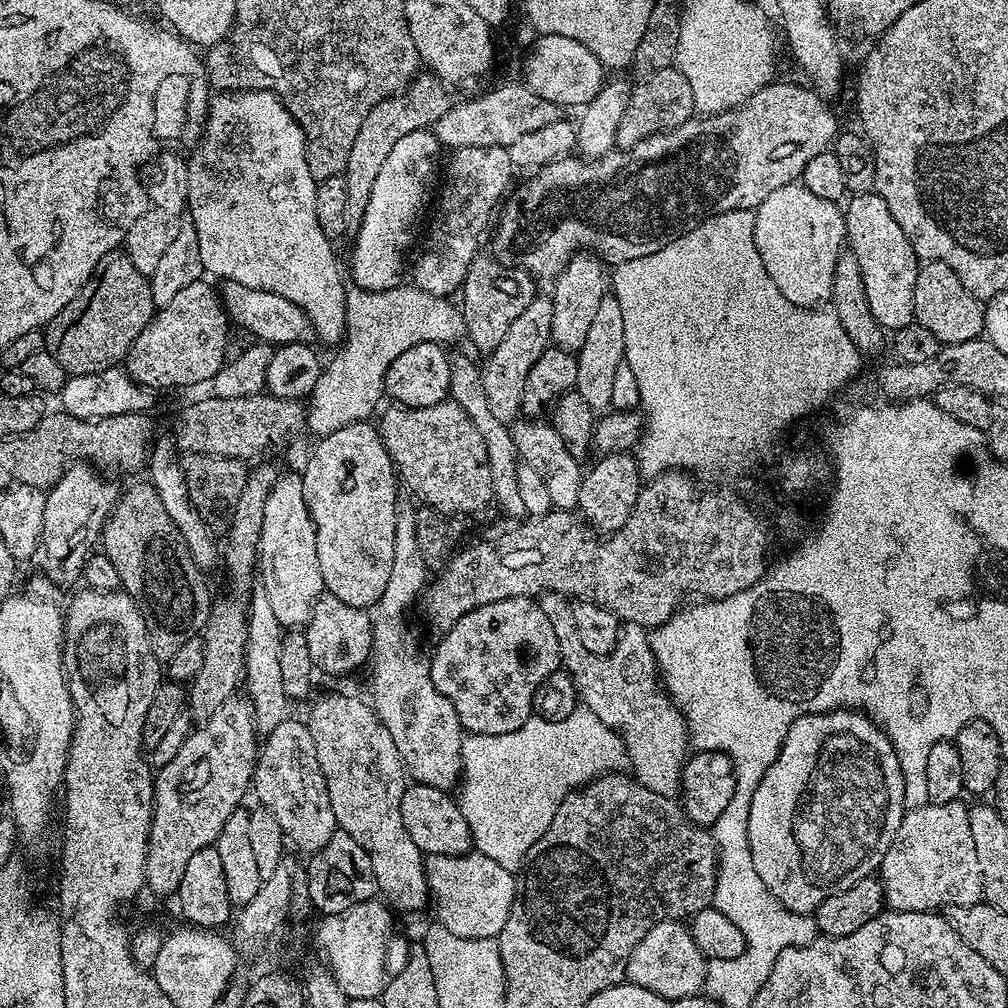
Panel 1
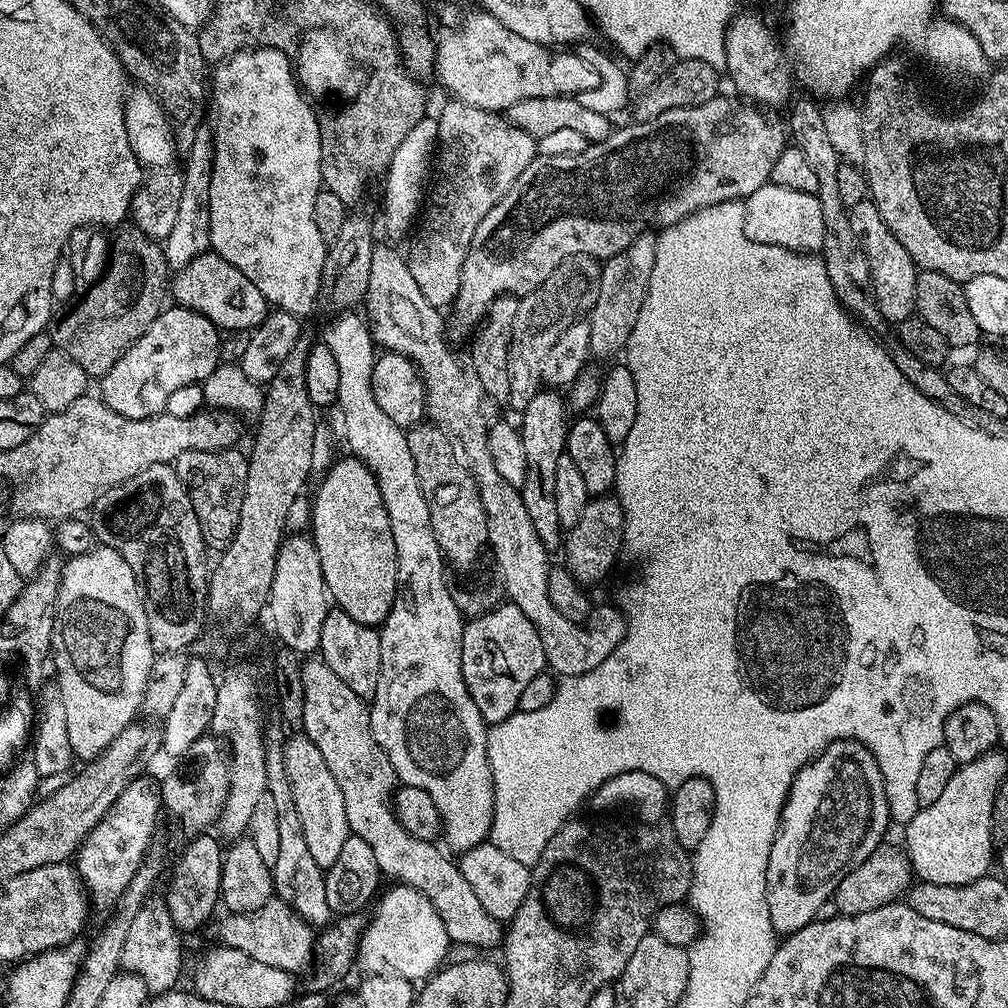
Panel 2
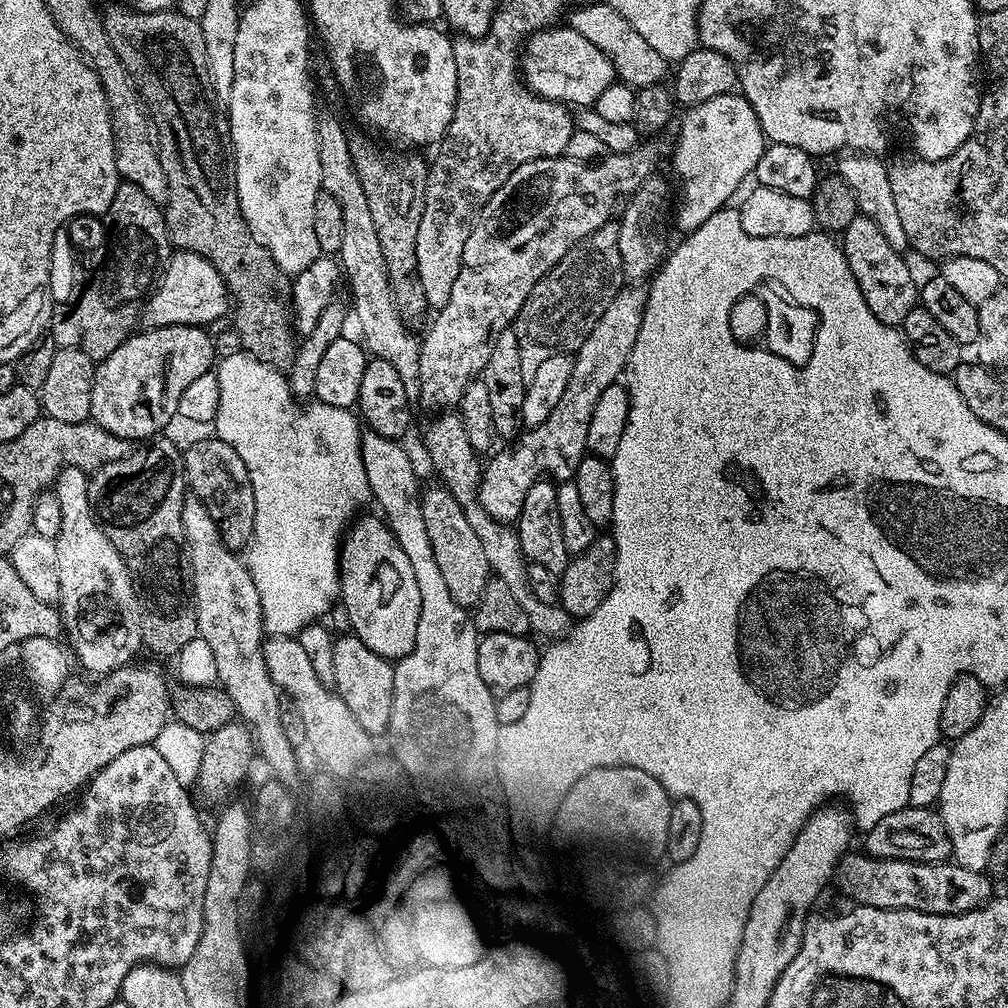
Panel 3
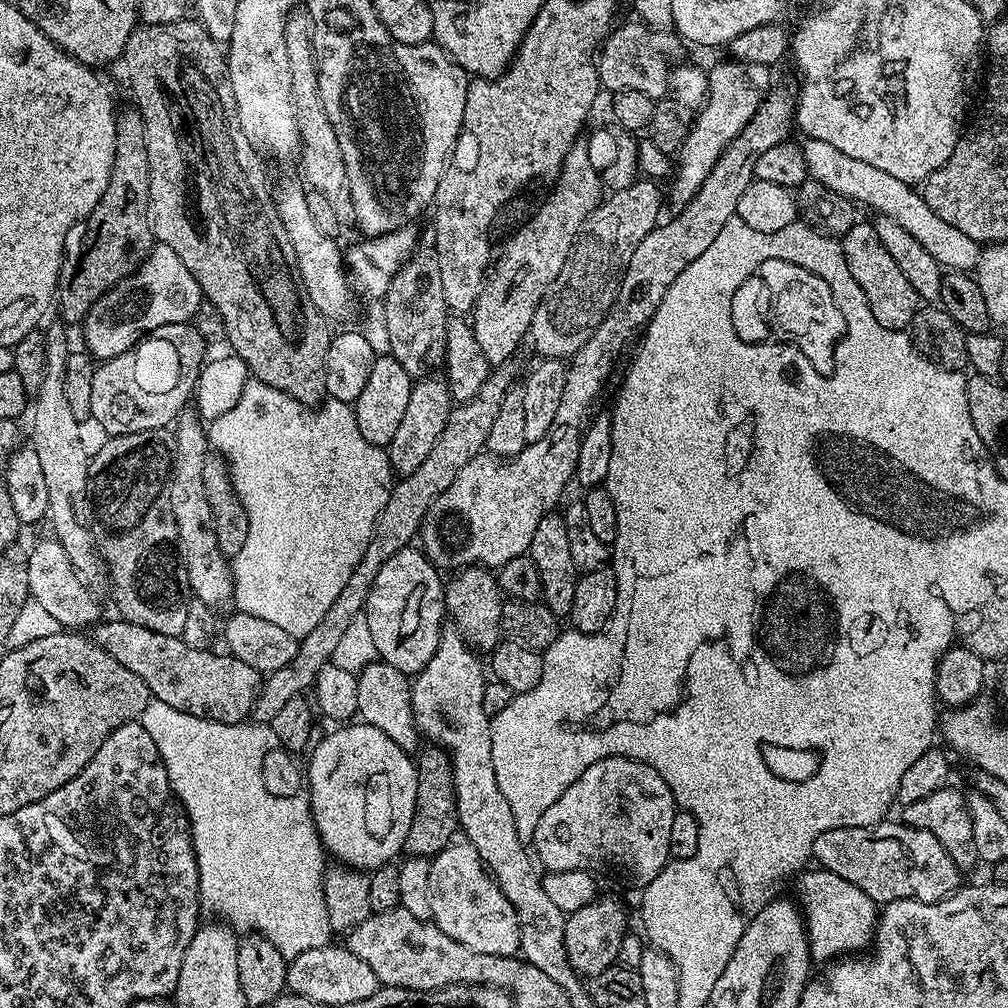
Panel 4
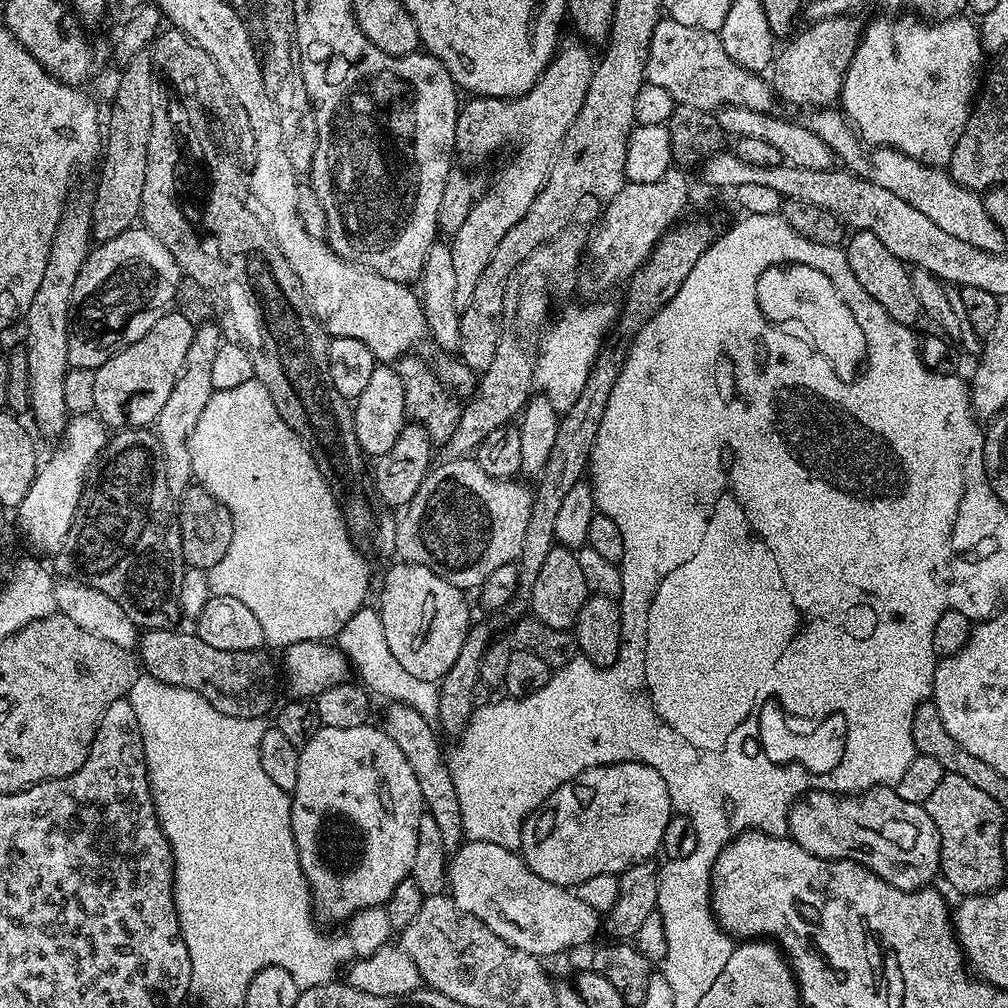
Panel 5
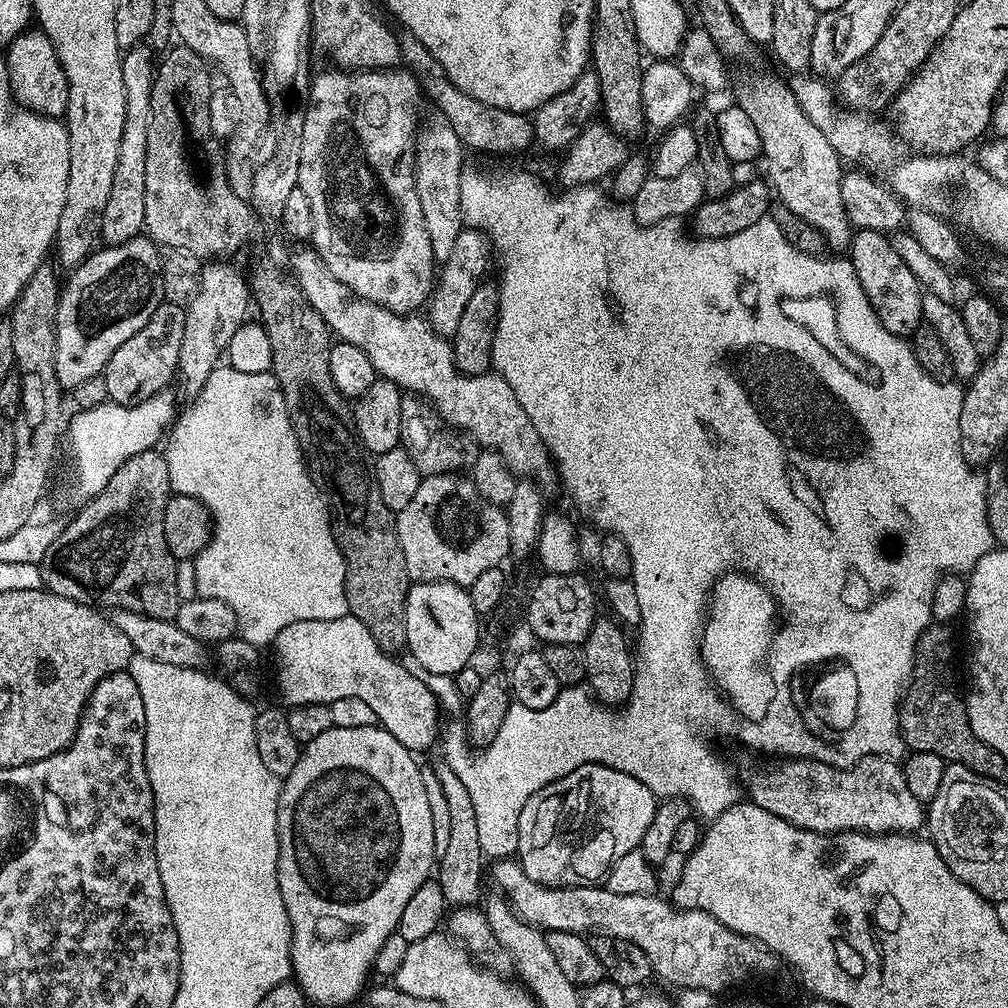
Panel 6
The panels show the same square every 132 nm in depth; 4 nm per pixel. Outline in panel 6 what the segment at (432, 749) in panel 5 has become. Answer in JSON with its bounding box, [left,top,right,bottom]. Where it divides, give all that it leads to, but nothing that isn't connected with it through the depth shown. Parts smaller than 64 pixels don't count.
[434,763,486,909]

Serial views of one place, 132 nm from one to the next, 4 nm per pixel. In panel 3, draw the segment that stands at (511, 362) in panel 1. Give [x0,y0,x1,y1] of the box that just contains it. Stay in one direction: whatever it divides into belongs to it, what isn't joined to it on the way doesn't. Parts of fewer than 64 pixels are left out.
[514,223,625,378]

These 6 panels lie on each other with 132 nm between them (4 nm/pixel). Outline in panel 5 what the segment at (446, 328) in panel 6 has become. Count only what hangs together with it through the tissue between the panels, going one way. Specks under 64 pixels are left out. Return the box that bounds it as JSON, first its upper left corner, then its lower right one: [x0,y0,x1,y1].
[450,38,594,301]

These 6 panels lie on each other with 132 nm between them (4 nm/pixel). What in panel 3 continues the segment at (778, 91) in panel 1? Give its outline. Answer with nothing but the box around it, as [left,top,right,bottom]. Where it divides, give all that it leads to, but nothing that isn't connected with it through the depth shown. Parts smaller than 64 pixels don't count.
[418,142,660,410]

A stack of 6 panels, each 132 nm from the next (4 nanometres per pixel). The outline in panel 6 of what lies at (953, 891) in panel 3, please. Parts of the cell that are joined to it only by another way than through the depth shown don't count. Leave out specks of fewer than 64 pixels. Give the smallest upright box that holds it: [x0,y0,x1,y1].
[749,754,926,834]

